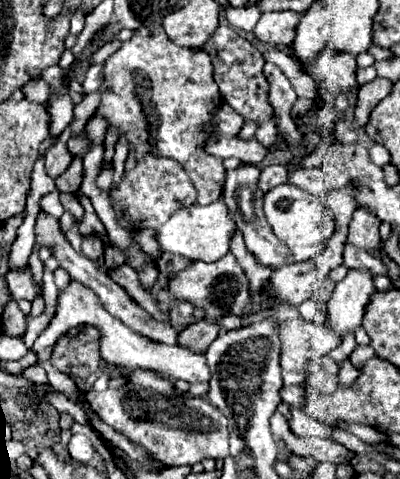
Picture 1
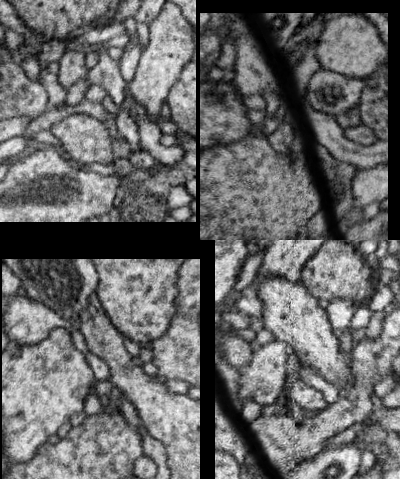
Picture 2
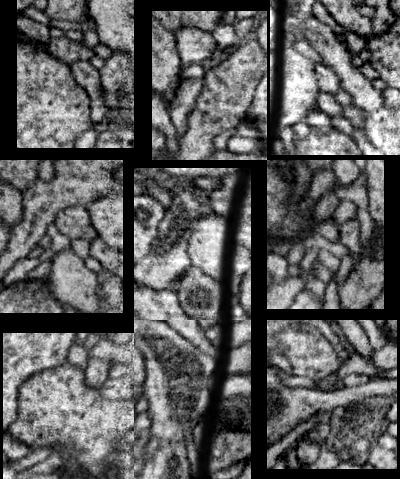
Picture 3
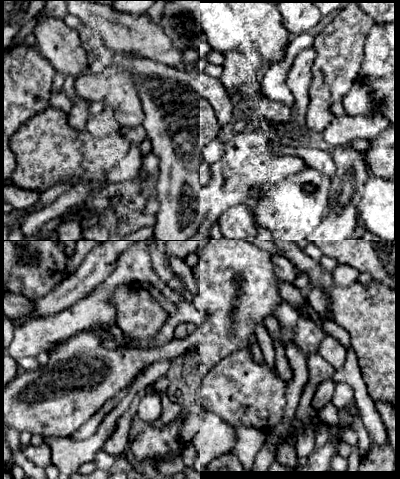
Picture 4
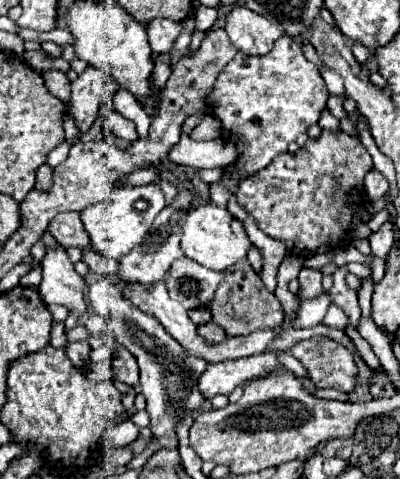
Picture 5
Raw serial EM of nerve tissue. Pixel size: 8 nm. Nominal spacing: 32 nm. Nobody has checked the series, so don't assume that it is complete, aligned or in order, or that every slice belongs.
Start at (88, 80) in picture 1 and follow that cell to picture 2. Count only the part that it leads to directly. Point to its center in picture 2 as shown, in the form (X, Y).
(102, 371)

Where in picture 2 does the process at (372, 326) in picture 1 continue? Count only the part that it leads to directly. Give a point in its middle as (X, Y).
(210, 117)

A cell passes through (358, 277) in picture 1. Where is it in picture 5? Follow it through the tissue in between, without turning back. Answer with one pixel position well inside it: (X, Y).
(61, 286)

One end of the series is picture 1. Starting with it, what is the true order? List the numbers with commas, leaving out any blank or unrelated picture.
1, 4, 3, 5, 2

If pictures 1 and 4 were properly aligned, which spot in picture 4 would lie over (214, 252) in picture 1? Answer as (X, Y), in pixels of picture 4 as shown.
(385, 229)

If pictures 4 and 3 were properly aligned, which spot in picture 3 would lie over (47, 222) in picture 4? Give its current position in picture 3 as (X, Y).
(37, 478)

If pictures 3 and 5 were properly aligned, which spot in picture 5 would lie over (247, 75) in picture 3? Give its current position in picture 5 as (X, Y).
(212, 63)

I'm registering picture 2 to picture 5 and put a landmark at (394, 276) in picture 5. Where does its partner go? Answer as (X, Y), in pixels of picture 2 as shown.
(160, 47)

